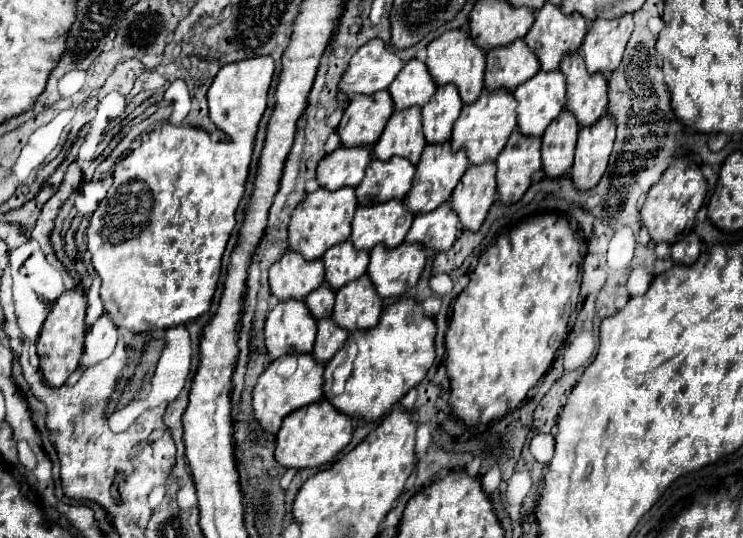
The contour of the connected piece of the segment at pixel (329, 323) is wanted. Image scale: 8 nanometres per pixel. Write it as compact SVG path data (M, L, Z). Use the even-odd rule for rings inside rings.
M332 319L326 321L318 321L318 333L316 333L316 345L312 351L312 357L318 363L326 363L334 357L334 353L344 347L348 333L344 329L340 329L338 325L334 325Z

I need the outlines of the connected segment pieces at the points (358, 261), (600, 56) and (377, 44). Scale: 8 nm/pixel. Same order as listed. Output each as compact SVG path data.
M344 241L342 245L330 247L322 261L326 269L326 283L336 291L366 273L368 253L358 253L352 249L350 241Z
M620 17L618 21L594 21L582 43L586 69L590 73L602 75L610 75L612 71L616 71L632 29L632 17Z
M368 41L368 45L360 47L352 55L338 89L346 95L372 95L388 89L400 69L402 61L392 49L388 49L382 41Z

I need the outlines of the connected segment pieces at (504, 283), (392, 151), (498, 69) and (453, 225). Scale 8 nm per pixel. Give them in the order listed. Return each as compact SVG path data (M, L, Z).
M556 213L528 217L508 235L484 251L480 265L470 273L470 283L454 303L446 331L446 373L450 379L448 403L458 421L468 427L488 425L520 407L528 391L550 369L556 351L568 333L568 319L578 303L582 275L582 243L570 221Z
M414 107L390 117L384 133L374 145L374 153L380 161L388 161L390 157L404 157L416 165L424 147L426 141L422 133L420 109Z
M524 39L486 53L486 89L508 89L510 93L540 71L540 63Z
M442 203L436 211L422 213L422 215L414 217L414 223L412 223L412 229L406 235L406 241L408 243L420 243L424 249L434 249L436 253L444 253L444 251L448 251L454 245L454 241L458 239L458 235L460 235L458 217L450 209L450 203Z

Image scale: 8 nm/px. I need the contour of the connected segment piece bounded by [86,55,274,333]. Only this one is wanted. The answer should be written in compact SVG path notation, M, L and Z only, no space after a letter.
M260 55L260 57L250 57L250 59L244 59L244 61L228 63L214 77L214 83L212 83L212 87L208 91L210 117L212 117L212 121L214 121L214 125L218 129L228 133L229 141L214 141L204 129L196 129L196 127L190 127L190 125L164 123L158 129L154 129L148 135L148 139L138 149L134 149L124 161L120 161L114 167L114 183L108 189L106 197L100 201L98 209L94 211L94 215L90 219L90 225L88 225L88 231L86 231L86 237L88 237L88 251L92 253L92 265L94 265L96 273L102 277L100 297L104 301L106 311L110 313L110 317L114 319L114 323L118 327L130 329L134 333L146 333L146 331L154 331L154 329L164 331L170 325L184 325L188 321L194 321L202 313L208 311L212 295L216 291L218 277L220 277L222 253L224 253L226 243L230 239L230 233L232 233L232 229L236 225L234 211L236 211L236 207L238 207L238 203L240 203L240 199L244 195L244 183L246 183L246 177L248 177L248 165L250 165L250 159L252 159L256 129L258 129L258 121L260 121L260 117L262 117L264 109L266 109L266 95L268 95L268 89L270 89L270 83L272 83L272 75L274 75L274 61L272 61L272 57Z

